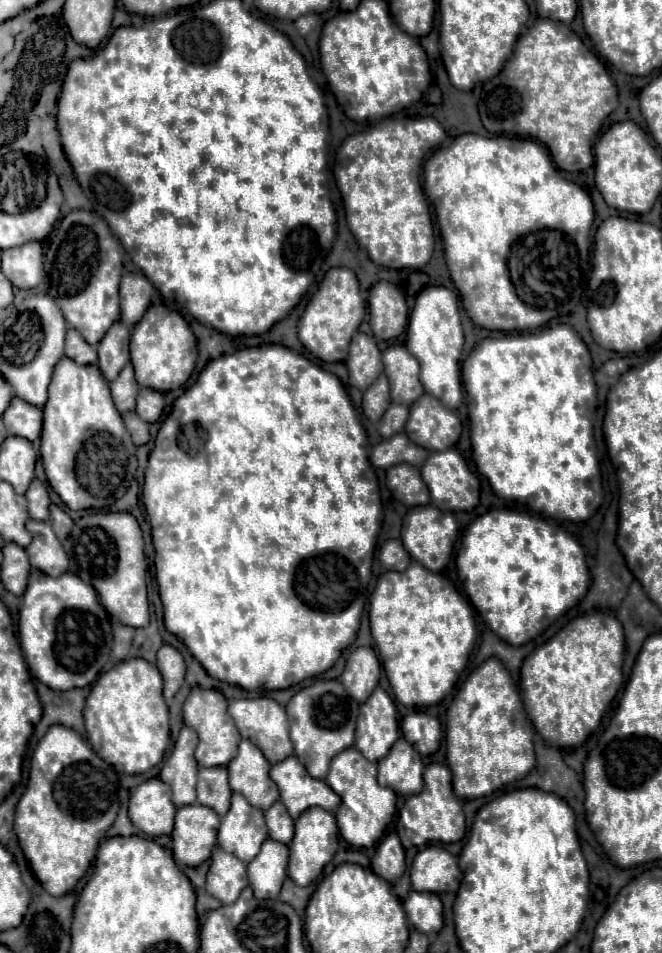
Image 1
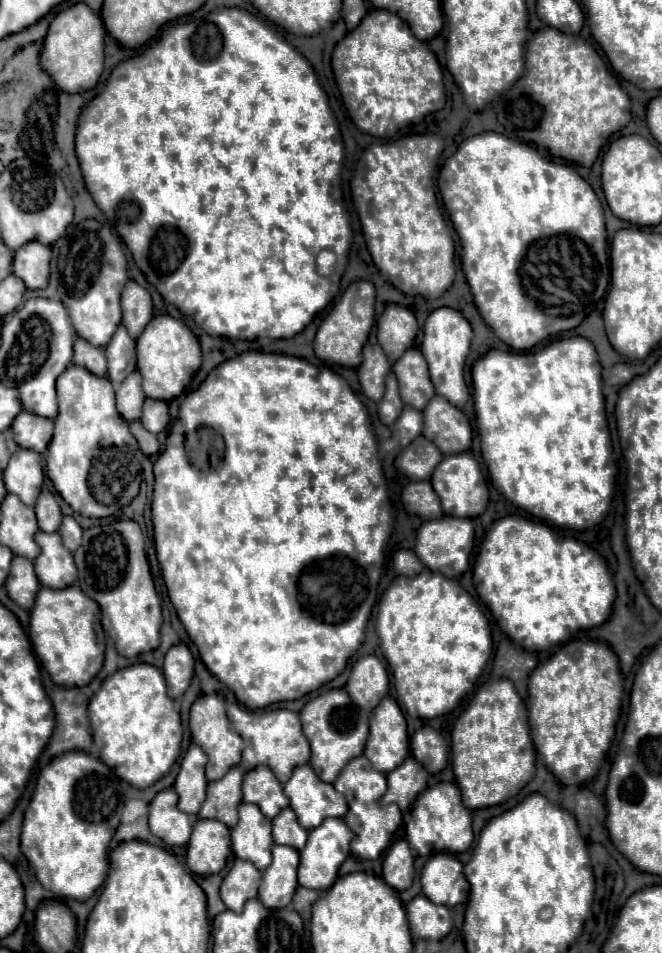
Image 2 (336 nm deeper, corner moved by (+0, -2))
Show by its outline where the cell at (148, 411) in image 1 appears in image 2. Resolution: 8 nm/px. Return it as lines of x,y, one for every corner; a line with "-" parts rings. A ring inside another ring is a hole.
146,399
144,403
144,411
140,417
142,425
152,431
152,433
160,433
166,429
170,415
168,415
168,403
166,401
156,401
156,399

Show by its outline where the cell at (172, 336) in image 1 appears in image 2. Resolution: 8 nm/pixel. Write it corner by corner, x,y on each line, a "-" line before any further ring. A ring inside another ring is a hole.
156,315
146,325
144,333
138,337
136,353
144,393
146,397
160,401
172,401
178,397
202,365
202,353
196,335
180,319
174,319
170,315

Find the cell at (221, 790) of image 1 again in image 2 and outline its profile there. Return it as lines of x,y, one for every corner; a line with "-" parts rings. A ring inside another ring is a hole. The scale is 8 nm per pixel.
232,767
222,779
210,781
198,817
224,821
224,825
228,827
236,825
236,807
242,801
242,775
244,773
240,767

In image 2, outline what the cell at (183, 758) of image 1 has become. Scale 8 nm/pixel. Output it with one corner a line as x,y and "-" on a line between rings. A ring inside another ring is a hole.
192,743
180,763
180,771
176,775
174,781
174,791
178,793
178,809
188,813
188,815
196,815
204,797
206,797
206,777
204,777
204,765
206,765
208,757
206,753

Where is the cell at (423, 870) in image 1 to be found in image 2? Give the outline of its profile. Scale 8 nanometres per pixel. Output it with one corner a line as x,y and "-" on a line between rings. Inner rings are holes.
436,853
428,859
428,863
422,869
420,875
420,883
422,883
422,893
430,899
436,901
438,905
448,905
454,907
456,903
466,903
468,901
468,893
470,893
470,885
462,873
462,863
450,855
450,853

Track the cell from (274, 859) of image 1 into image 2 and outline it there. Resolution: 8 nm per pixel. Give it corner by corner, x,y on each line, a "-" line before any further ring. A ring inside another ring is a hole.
272,845
272,863
262,871
262,885
258,889
258,899
268,905
268,909
282,909
292,903
296,881
298,851
288,845

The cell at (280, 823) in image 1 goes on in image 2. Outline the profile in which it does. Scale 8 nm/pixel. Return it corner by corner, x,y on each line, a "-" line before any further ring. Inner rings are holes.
286,807
272,819
272,837
274,837
274,843
278,845
290,845
294,849
302,849
308,837
308,831
304,831
298,825
292,809

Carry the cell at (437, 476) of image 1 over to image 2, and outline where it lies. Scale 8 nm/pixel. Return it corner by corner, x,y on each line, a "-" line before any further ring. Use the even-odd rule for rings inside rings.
468,453
444,457
432,475
432,487
442,501
444,513
452,515
452,517
478,517
478,515
482,515
488,505
488,497
490,497
488,491
482,491
484,481
482,481
480,465

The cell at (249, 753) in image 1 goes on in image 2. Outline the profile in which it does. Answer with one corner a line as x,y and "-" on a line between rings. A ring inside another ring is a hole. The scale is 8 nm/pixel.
258,765
244,773
242,793
244,793
244,801
258,805
268,819
276,817
280,809
288,807
288,797
284,797
282,783
264,765

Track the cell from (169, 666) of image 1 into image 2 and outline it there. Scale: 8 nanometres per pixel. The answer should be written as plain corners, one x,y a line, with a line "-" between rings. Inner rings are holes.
174,645
164,657
164,679
168,685
168,695
172,699
182,697
194,675
194,657
186,645

